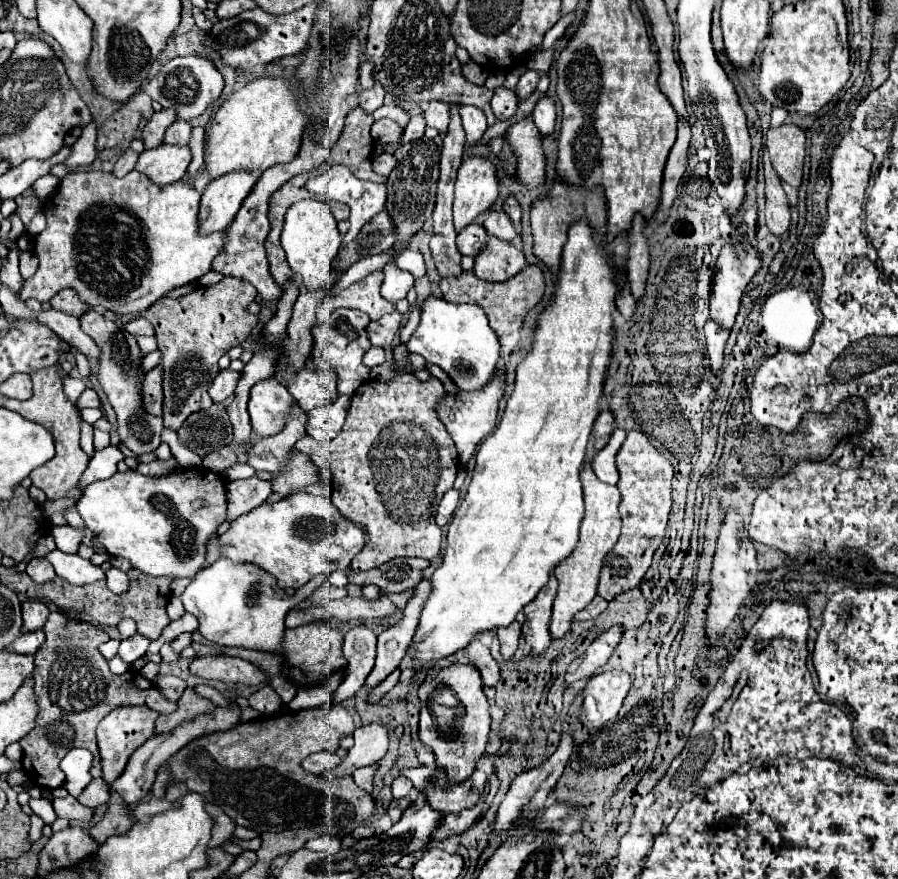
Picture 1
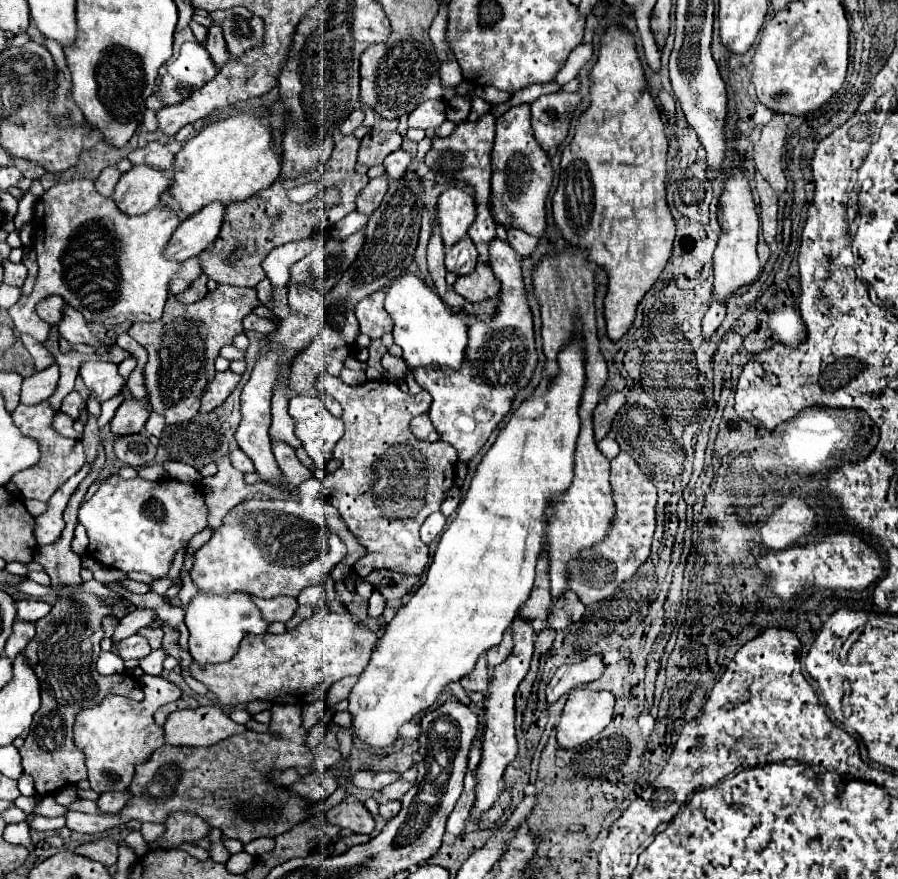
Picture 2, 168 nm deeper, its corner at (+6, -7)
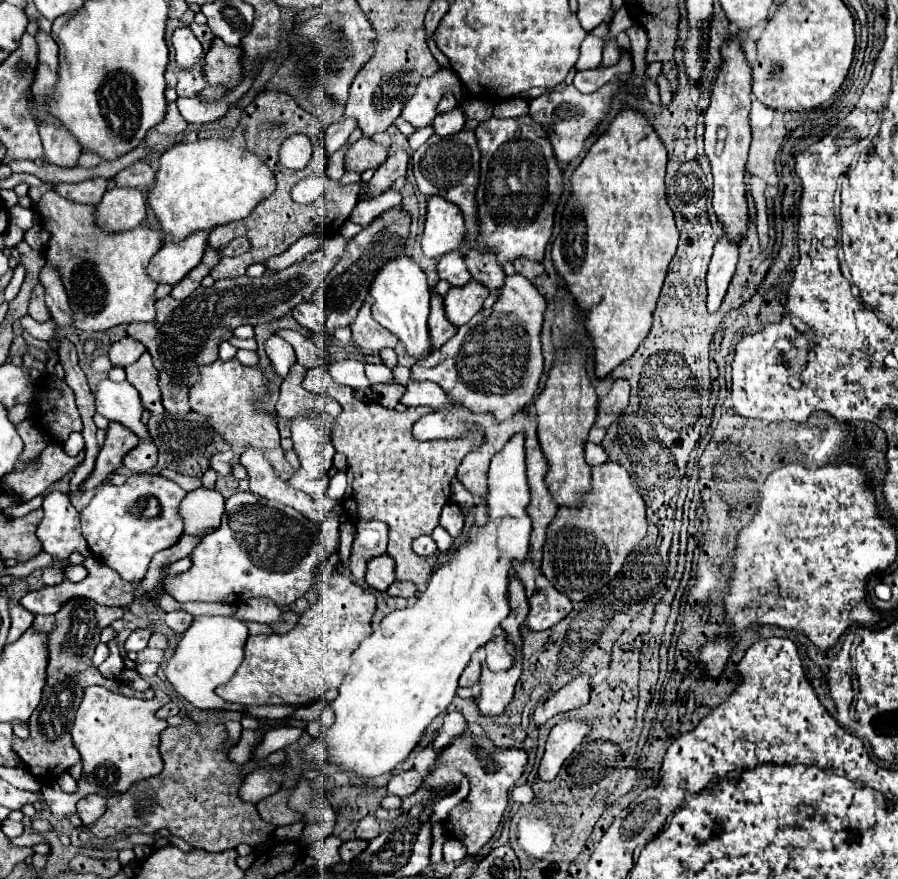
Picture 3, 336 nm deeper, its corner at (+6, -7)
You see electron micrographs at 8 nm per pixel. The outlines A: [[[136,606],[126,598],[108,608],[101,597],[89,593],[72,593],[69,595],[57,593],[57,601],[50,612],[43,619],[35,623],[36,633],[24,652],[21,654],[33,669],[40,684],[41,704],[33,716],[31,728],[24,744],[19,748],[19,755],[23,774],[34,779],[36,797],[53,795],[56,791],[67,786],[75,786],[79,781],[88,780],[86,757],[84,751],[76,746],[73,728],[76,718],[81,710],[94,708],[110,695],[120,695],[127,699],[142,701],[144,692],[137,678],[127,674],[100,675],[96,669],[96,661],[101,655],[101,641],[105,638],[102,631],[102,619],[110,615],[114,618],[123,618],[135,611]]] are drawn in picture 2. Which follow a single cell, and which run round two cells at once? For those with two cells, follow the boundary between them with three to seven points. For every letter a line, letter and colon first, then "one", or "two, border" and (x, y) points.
A: one

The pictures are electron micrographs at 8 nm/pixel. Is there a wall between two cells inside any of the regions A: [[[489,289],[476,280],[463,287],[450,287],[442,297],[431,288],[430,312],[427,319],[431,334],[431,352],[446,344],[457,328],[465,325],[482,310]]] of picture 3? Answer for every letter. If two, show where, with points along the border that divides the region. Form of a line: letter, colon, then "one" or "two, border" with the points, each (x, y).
A: two, border (443, 297), (442, 304), (445, 316), (456, 328)

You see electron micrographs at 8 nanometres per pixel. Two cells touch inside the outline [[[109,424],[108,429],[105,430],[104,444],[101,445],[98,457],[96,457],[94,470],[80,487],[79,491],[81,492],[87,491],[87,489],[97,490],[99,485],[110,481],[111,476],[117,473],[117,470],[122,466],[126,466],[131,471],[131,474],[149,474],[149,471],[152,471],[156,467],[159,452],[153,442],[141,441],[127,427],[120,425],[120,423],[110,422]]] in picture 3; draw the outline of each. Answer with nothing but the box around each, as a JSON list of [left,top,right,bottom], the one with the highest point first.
[[79,423,141,491],[123,441,159,474]]

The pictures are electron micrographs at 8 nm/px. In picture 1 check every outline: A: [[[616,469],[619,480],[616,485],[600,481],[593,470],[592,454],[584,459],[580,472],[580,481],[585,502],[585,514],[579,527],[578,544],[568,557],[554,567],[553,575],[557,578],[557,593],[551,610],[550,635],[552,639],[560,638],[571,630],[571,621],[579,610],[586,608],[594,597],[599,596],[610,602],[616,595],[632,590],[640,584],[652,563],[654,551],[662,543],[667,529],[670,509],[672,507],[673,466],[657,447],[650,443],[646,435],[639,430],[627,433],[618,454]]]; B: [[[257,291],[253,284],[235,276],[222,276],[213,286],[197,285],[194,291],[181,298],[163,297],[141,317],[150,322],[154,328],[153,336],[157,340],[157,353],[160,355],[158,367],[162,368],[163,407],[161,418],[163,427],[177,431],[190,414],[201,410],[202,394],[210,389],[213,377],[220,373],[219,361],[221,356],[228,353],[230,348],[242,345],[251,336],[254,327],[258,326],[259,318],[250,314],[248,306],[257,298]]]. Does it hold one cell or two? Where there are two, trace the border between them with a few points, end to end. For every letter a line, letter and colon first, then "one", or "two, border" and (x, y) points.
A: two, border (615, 485), (620, 494), (620, 534), (601, 563), (596, 585), (597, 595)
B: one

